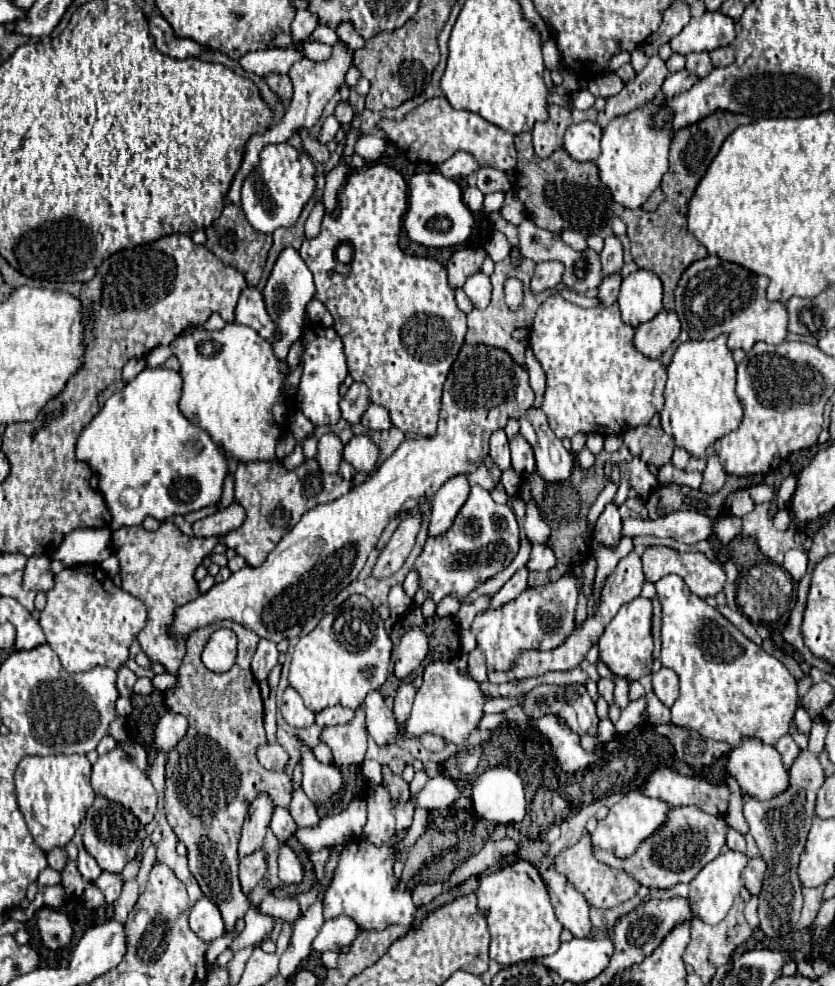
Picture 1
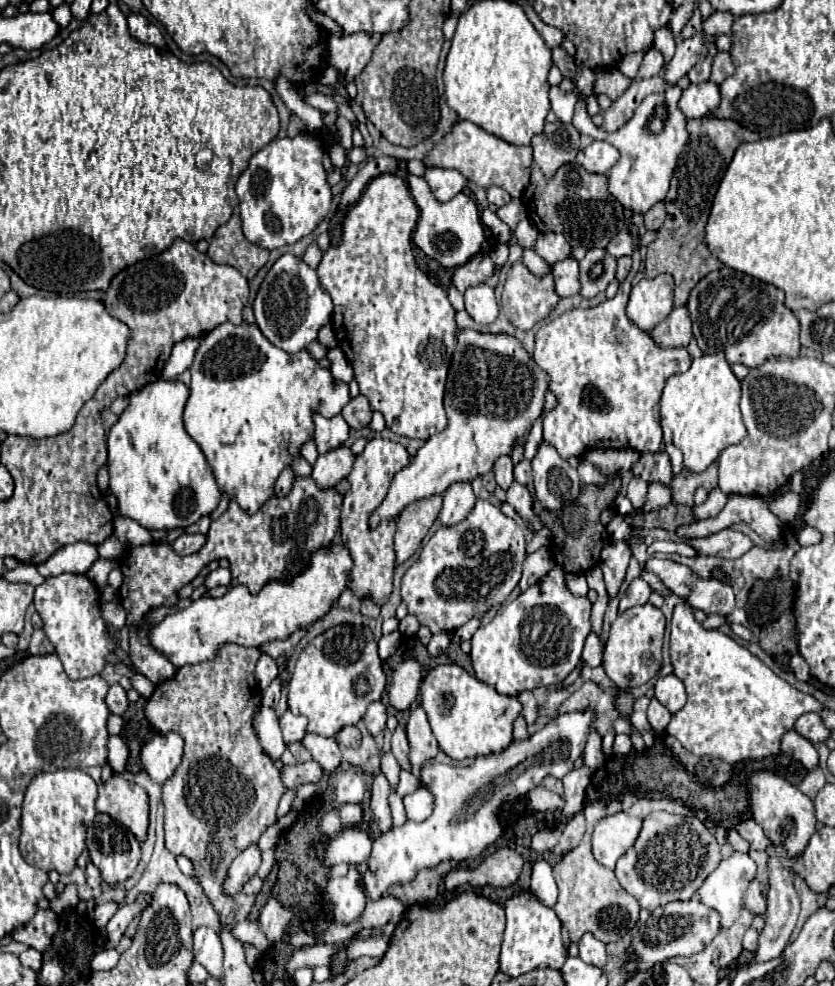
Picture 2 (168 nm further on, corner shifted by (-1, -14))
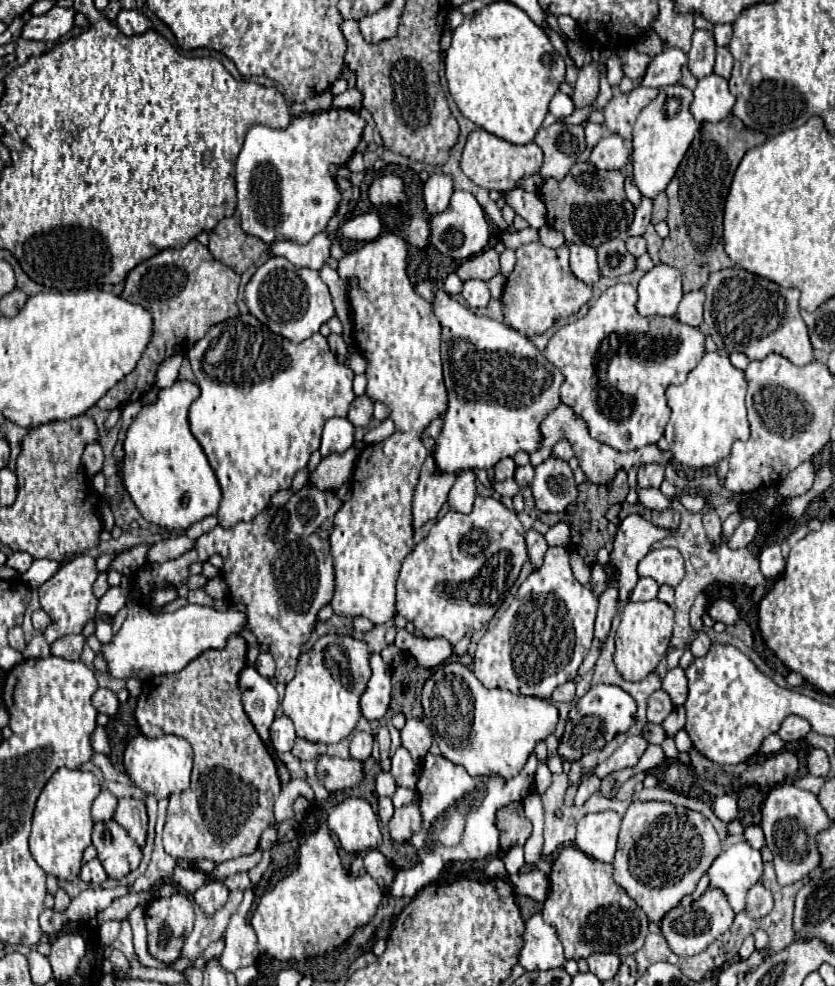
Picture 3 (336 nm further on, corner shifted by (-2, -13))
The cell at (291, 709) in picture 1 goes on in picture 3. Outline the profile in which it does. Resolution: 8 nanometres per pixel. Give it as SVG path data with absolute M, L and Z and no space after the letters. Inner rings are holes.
M285 715L283 717L277 717L275 723L271 725L271 745L277 753L283 753L283 751L291 751L293 745L295 745L295 729L293 729L293 723L291 719L287 719Z

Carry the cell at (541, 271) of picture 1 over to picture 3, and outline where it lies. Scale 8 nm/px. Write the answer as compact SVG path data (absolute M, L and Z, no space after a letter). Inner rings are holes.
M569 245L571 257L569 257L569 265L571 265L571 273L575 275L575 279L593 285L599 281L599 267L597 267L597 259L595 259L595 249L589 245Z

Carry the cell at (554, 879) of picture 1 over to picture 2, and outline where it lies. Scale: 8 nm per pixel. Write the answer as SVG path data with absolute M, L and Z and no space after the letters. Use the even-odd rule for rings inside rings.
M586 932L586 934L582 936L578 948L580 948L580 958L582 958L586 964L604 968L604 964L606 964L606 946L604 946L600 940L596 940L592 934Z

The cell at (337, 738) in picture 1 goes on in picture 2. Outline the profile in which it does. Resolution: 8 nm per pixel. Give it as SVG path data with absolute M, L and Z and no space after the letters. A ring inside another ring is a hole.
M306 734L302 740L302 746L312 754L312 758L326 770L334 772L340 766L342 754L334 738L318 736L318 734Z

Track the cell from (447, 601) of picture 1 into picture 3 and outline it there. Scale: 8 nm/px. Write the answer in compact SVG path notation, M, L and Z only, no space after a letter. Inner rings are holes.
M407 629L397 631L395 645L399 649L407 651L409 655L413 655L417 659L417 663L423 667L437 667L437 665L445 663L445 659L449 659L449 655L453 653L453 645L447 639L415 637L413 633L407 633Z

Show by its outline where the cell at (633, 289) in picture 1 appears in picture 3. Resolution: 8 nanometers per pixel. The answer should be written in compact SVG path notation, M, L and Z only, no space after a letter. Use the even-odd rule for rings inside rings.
M655 265L637 287L637 311L641 317L673 317L683 297L681 275L669 265Z

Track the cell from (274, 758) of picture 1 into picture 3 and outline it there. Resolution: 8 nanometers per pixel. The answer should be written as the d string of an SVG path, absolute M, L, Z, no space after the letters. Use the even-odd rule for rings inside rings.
M323 755L317 759L317 777L327 791L355 787L363 779L363 763L355 759L337 759Z

